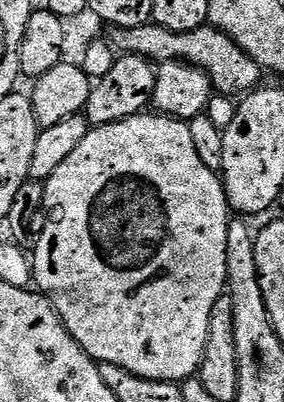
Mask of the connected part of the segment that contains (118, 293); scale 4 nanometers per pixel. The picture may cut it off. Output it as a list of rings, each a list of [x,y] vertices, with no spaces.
[[[142,112],[115,124],[92,127],[89,134],[83,136],[83,144],[79,144],[79,148],[75,148],[75,152],[71,152],[71,156],[67,156],[59,168],[55,168],[43,185],[43,214],[46,222],[45,227],[43,222],[36,235],[37,247],[31,250],[31,278],[35,286],[37,282],[36,289],[48,298],[69,335],[91,355],[94,362],[126,370],[137,378],[181,384],[194,377],[200,371],[203,352],[207,348],[211,308],[215,308],[215,300],[219,300],[227,290],[227,232],[231,211],[220,177],[214,170],[207,168],[207,164],[199,160],[199,152],[195,152],[188,121],[165,117],[156,112]]]

